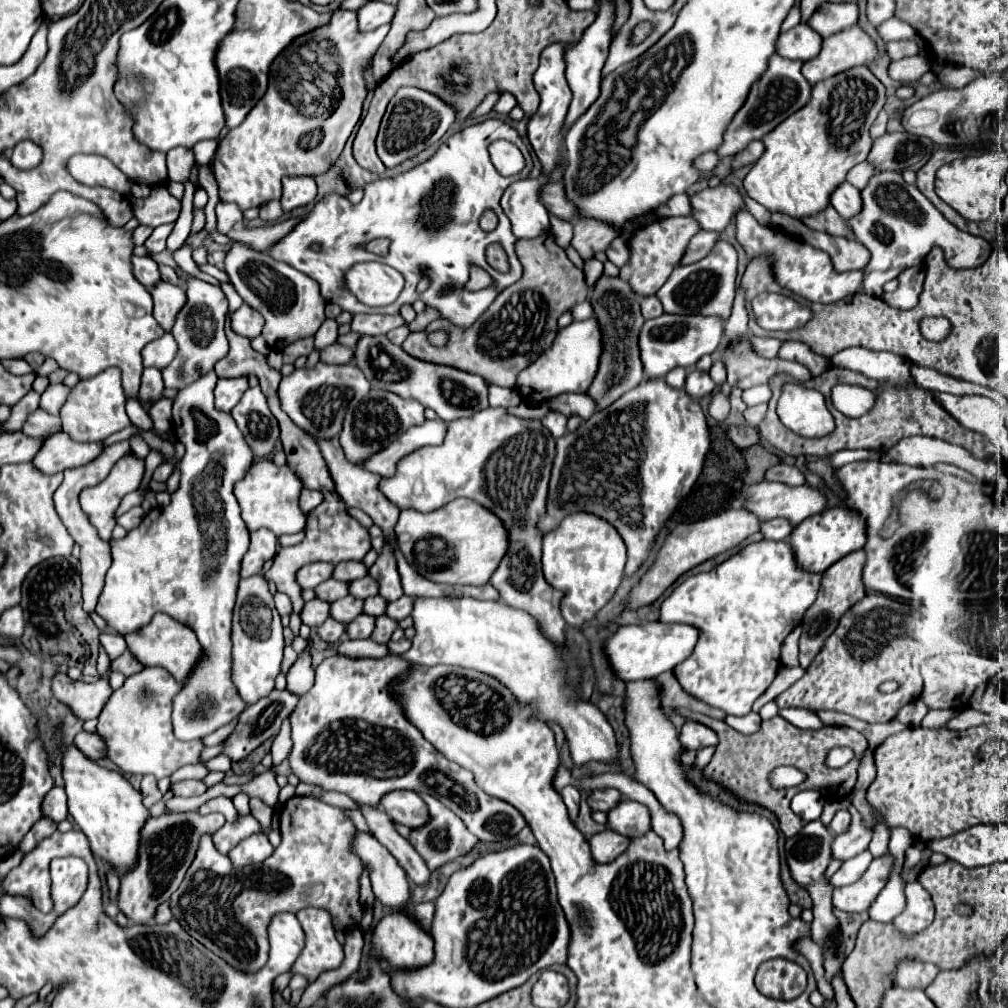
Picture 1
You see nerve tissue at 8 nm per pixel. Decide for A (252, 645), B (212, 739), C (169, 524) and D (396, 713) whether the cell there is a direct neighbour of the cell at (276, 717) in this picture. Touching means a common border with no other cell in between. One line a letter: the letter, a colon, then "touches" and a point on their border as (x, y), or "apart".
A: touches (260, 698)
B: touches (232, 730)
C: touches (242, 711)
D: touches (294, 708)

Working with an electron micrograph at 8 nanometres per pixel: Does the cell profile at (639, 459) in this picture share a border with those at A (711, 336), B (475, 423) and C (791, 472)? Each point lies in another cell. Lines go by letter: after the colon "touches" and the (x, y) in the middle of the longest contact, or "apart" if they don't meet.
A: touches (654, 377)
B: touches (548, 489)
C: apart

